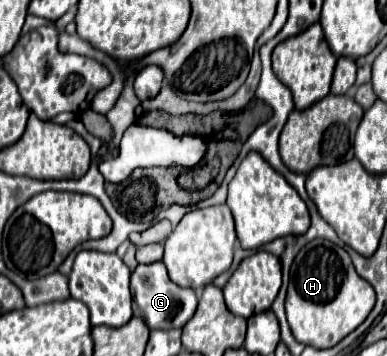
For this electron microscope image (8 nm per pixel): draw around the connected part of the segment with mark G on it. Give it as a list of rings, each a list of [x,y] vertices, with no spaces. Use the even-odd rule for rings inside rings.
[[[162,262],[138,264],[138,268],[132,272],[132,278],[130,278],[130,290],[136,304],[136,316],[140,316],[148,324],[148,328],[156,328],[156,330],[184,328],[198,308],[196,292],[192,288],[182,288],[174,284],[168,278],[168,272]]]

